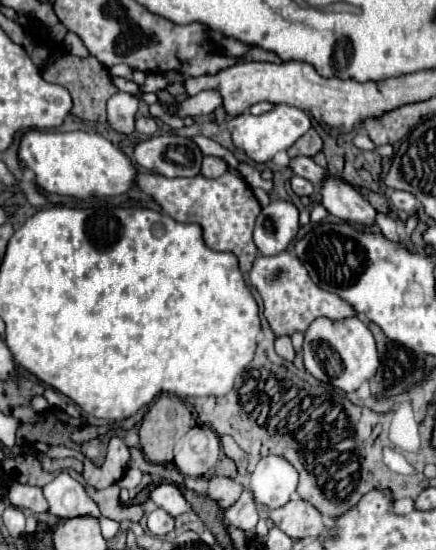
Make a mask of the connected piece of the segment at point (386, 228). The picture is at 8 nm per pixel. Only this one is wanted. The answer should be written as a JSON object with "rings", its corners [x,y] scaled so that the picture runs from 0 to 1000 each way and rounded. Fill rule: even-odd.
{"rings":[[[865,387],[865,409],[869,409],[874,424],[878,424],[892,438],[920,438],[920,431],[915,431],[915,424],[911,424],[911,405],[906,405],[897,395]]]}

